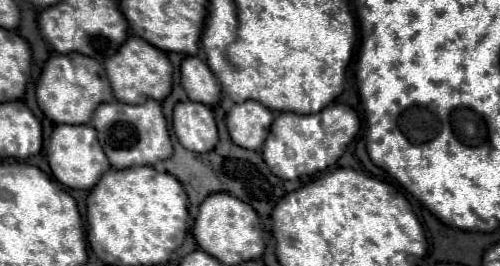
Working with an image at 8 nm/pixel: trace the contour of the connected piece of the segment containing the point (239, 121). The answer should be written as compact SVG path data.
M247 100L243 104L235 104L229 110L225 122L229 136L237 146L257 150L263 146L263 138L269 134L273 112L255 100Z

